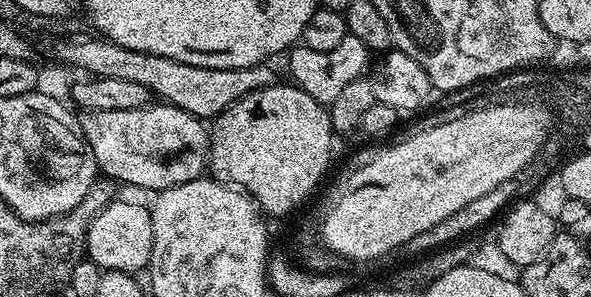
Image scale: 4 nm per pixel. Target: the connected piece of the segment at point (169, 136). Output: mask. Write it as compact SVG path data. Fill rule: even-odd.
M152 102L137 110L97 110L78 113L79 125L93 150L96 169L123 184L132 184L135 188L172 188L181 186L181 182L198 180L204 175L209 164L209 128L199 117L185 110L175 108L166 102Z

